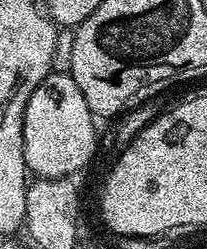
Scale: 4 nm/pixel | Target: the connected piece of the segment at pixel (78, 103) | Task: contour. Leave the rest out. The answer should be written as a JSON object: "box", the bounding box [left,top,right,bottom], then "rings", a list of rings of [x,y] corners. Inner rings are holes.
{"box":[24,74,98,179],"rings":[[[71,74],[47,77],[30,93],[24,114],[24,163],[33,176],[42,179],[63,179],[83,172],[85,160],[97,154],[98,144],[87,135],[72,134],[72,115],[83,117],[88,106],[82,89],[72,80]]]}

